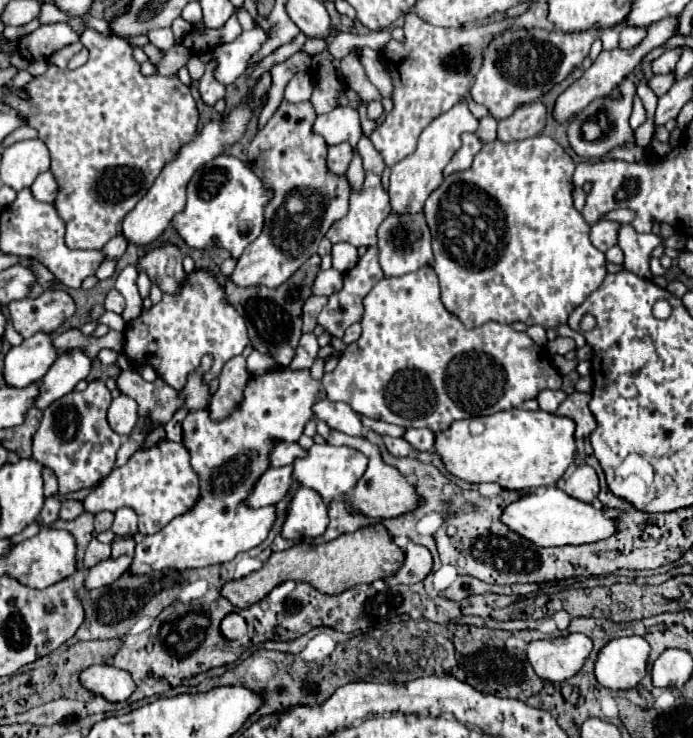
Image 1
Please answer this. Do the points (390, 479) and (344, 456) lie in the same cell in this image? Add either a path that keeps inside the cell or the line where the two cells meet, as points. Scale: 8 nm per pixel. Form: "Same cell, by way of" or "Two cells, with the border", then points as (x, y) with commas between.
Two cells, with the border (325, 442), (328, 442), (330, 445), (353, 447), (368, 456), (368, 468), (362, 477), (361, 483)

